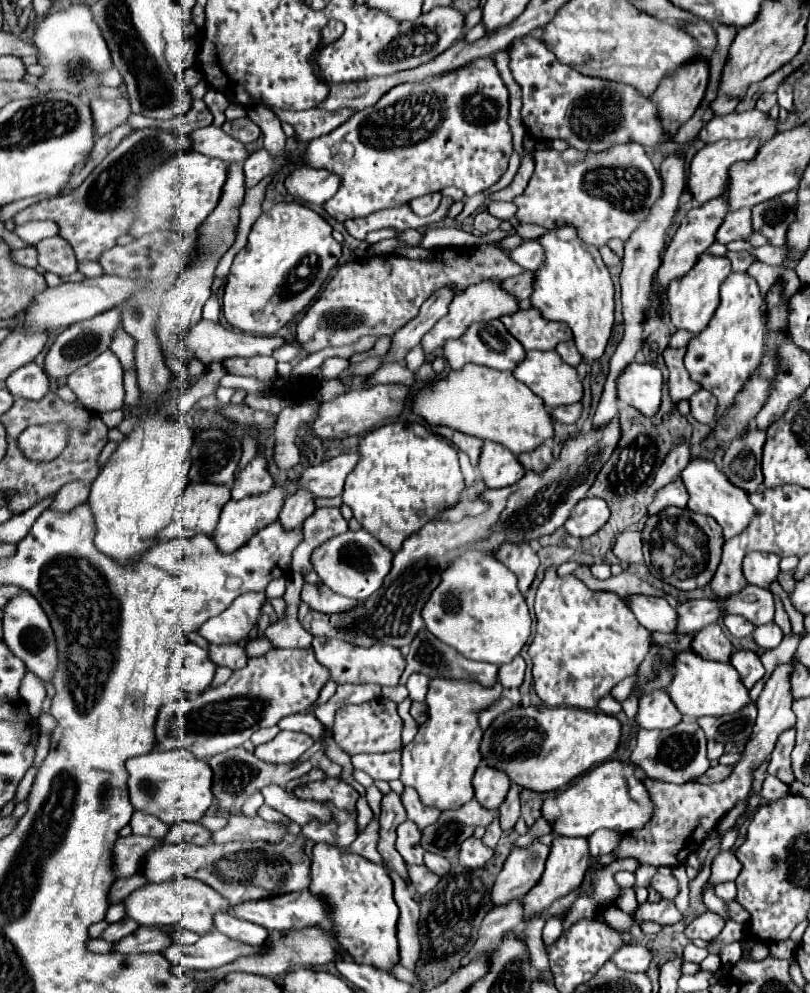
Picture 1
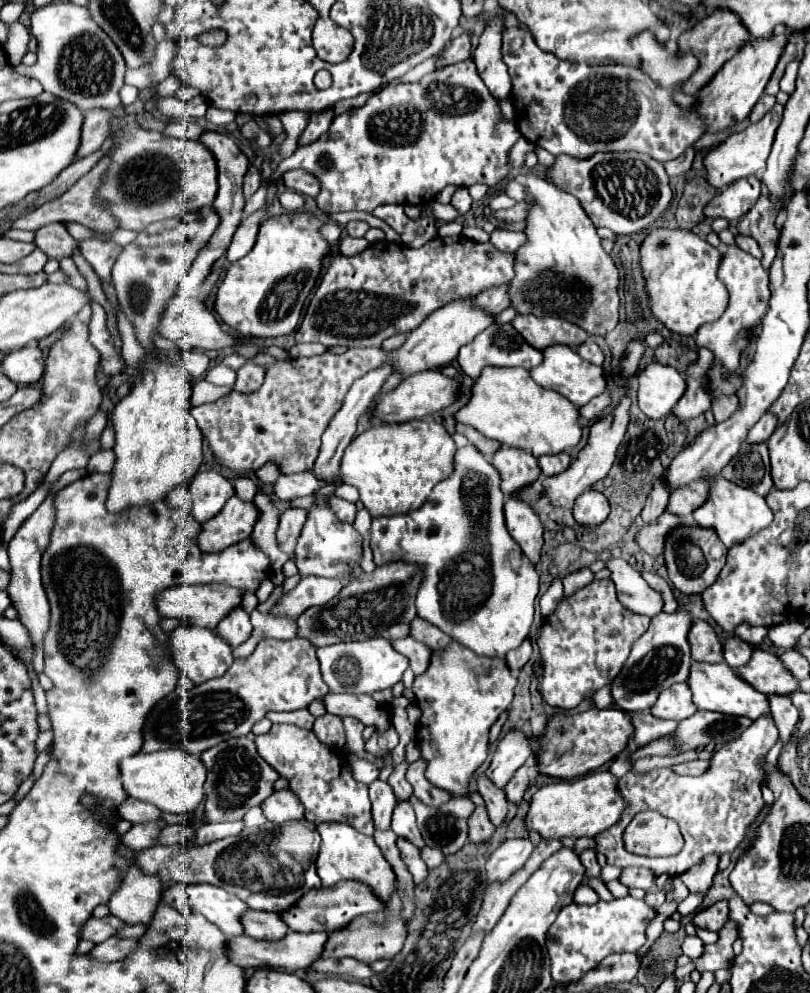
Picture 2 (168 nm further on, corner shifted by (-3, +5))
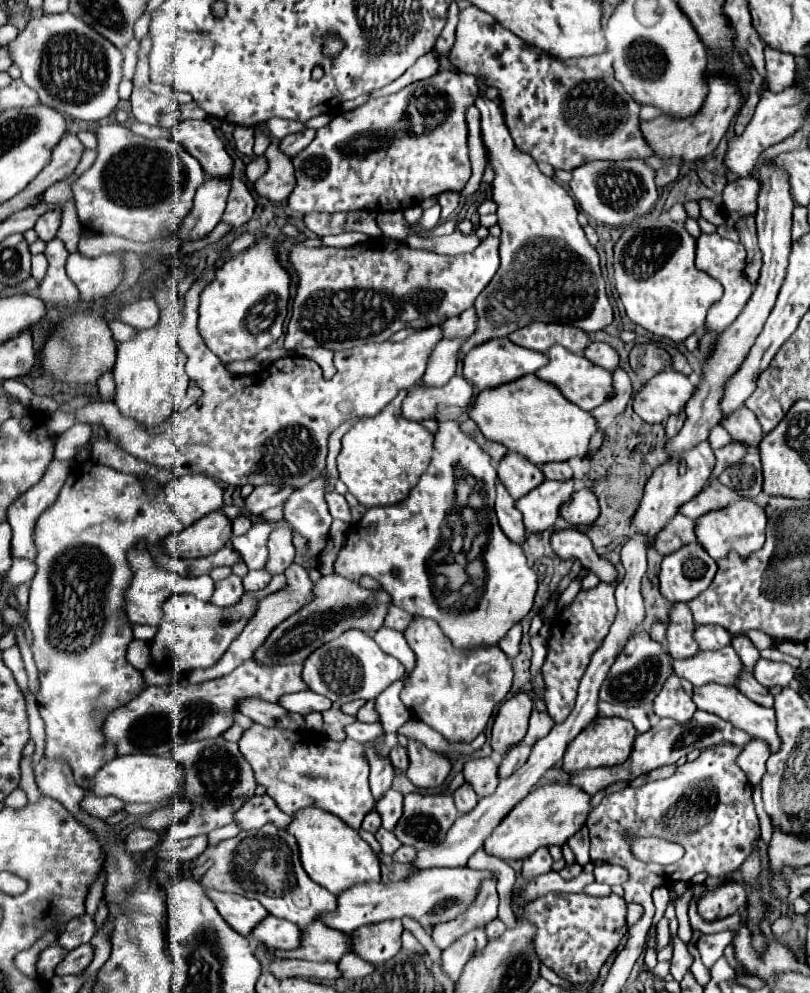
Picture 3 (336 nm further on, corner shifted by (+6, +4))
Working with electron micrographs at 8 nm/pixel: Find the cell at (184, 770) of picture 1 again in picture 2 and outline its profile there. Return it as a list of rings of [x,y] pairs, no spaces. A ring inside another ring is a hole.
[[[168,748],[152,754],[138,752],[120,762],[120,780],[128,796],[150,802],[162,812],[188,814],[194,812],[204,798],[202,786],[206,780],[206,768],[200,756],[182,752],[182,748]]]

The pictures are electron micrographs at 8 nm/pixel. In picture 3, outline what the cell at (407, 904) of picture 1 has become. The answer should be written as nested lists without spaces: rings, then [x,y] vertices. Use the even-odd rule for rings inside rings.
[[[369,811],[365,815],[365,821],[363,821],[361,829],[371,831],[371,833],[377,833],[377,829],[381,829],[381,817],[379,817],[379,813],[377,811]]]

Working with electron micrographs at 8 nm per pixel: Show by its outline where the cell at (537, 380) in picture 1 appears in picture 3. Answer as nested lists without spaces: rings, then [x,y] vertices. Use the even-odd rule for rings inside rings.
[[[553,345],[547,351],[549,363],[545,367],[541,367],[535,375],[551,385],[555,385],[571,403],[575,403],[577,407],[581,407],[583,411],[593,411],[597,405],[601,405],[609,395],[611,395],[611,375],[597,367],[595,363],[587,361],[583,355],[575,355],[571,351],[567,351],[561,345]]]

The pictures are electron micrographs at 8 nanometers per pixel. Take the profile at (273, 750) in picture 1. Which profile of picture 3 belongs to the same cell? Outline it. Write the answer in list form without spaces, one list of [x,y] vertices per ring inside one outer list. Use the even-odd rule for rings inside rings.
[[[253,725],[239,741],[241,753],[249,759],[257,783],[267,787],[267,793],[275,799],[281,811],[293,817],[297,811],[307,807],[319,807],[337,815],[349,827],[359,829],[363,817],[373,809],[373,797],[369,793],[369,763],[363,757],[363,745],[357,741],[335,743],[325,741],[321,735],[311,731],[287,731],[277,727]]]

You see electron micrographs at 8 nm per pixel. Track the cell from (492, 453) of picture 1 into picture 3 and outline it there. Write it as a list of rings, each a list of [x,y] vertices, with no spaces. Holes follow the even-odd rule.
[[[507,451],[499,461],[497,475],[513,499],[521,499],[545,479],[535,463],[513,451]]]

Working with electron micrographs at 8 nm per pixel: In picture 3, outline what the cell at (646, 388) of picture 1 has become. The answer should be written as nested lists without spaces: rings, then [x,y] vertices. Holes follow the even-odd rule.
[[[673,369],[651,377],[633,397],[633,411],[645,423],[661,423],[665,417],[679,413],[693,395],[691,381]]]

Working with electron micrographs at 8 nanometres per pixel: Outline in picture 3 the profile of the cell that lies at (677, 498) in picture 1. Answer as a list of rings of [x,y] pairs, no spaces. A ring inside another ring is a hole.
[[[713,479],[711,483],[705,485],[705,489],[701,489],[699,495],[695,495],[691,501],[683,503],[679,513],[689,519],[697,519],[701,513],[707,513],[713,509],[723,509],[725,505],[733,503],[735,499],[741,499],[741,497]]]

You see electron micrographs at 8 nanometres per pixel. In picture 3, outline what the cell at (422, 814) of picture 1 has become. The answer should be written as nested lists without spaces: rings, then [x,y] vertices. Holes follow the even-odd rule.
[[[409,741],[407,751],[409,751],[407,779],[415,787],[423,787],[423,789],[441,787],[451,771],[449,761],[445,761],[443,755],[425,749],[425,745],[417,745],[415,741]]]

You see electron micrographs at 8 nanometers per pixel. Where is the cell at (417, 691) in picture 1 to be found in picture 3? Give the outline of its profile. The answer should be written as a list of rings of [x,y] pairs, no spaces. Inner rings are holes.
[[[381,627],[375,635],[373,635],[375,643],[389,655],[393,655],[395,659],[399,659],[405,667],[405,671],[413,671],[415,669],[415,653],[411,651],[409,643],[405,641],[403,633],[397,633],[395,629],[389,627]]]

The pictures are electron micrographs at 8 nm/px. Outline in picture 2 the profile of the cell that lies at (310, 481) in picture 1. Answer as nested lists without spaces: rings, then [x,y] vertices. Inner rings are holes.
[[[300,472],[300,474],[282,474],[276,482],[274,482],[274,496],[278,500],[294,500],[298,496],[310,496],[314,494],[318,488],[322,486],[322,480],[312,472]]]

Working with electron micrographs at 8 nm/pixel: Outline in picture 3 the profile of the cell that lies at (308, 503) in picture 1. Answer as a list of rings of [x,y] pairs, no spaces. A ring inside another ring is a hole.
[[[279,523],[273,527],[269,535],[269,561],[267,571],[271,575],[283,573],[295,559],[295,545],[293,545],[293,531],[287,523]]]

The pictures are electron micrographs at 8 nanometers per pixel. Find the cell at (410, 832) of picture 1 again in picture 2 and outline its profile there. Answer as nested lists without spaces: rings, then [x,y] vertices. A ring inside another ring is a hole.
[[[398,802],[394,808],[394,816],[392,816],[392,826],[390,826],[398,836],[410,840],[412,844],[416,844],[418,848],[424,846],[424,840],[420,836],[420,830],[416,826],[416,816],[414,816],[414,808],[410,802]]]

